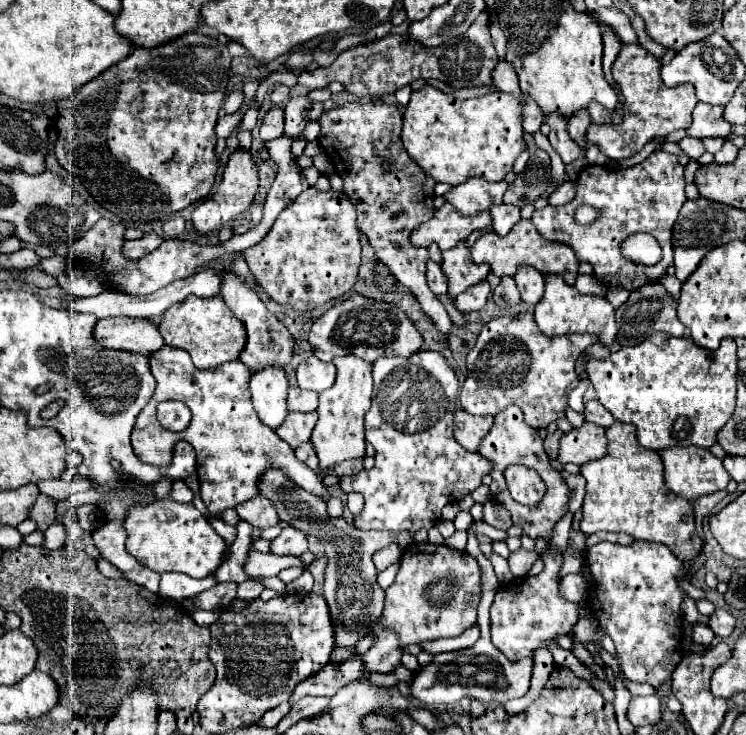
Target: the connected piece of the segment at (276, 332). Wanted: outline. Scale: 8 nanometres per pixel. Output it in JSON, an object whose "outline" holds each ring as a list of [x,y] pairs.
{"outline":[[[224,270],[224,272],[220,272],[220,296],[224,298],[224,302],[228,304],[232,314],[244,322],[246,332],[248,332],[248,342],[240,354],[240,360],[246,366],[250,366],[252,370],[260,370],[268,364],[286,366],[292,356],[294,340],[292,340],[290,332],[286,330],[286,326],[272,312],[266,310],[266,306],[262,304],[258,294],[250,288],[250,284],[234,270]]]}

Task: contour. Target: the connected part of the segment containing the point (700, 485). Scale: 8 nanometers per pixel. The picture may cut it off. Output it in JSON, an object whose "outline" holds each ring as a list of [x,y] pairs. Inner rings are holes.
{"outline":[[[686,446],[686,448],[666,448],[660,452],[662,462],[664,462],[664,482],[666,486],[686,498],[686,500],[696,500],[698,496],[704,494],[714,494],[718,490],[724,490],[726,484],[730,482],[728,472],[722,466],[722,460],[716,458],[710,450],[698,448],[698,446]]]}

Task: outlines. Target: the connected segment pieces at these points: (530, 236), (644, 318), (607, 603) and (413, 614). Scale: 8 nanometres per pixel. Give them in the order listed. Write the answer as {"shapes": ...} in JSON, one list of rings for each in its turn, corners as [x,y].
{"shapes":[[[[520,220],[506,236],[496,236],[496,232],[488,232],[482,236],[484,238],[478,238],[476,244],[472,246],[472,260],[476,264],[480,264],[480,262],[490,264],[492,272],[500,278],[506,274],[514,276],[514,272],[520,264],[530,264],[530,266],[536,266],[542,274],[550,274],[550,272],[560,274],[566,280],[566,284],[574,284],[574,280],[576,280],[578,258],[572,252],[572,248],[568,248],[566,244],[560,244],[560,242],[544,240],[532,220]]],[[[660,282],[644,284],[638,290],[630,292],[630,298],[616,310],[616,324],[618,324],[618,344],[620,346],[636,346],[652,332],[668,332],[670,336],[684,336],[686,328],[680,324],[676,316],[676,300]]],[[[636,540],[630,546],[618,544],[598,544],[586,550],[580,576],[588,584],[588,598],[592,598],[592,612],[598,618],[600,628],[614,640],[616,658],[624,676],[632,682],[648,682],[654,688],[670,682],[676,664],[682,660],[680,636],[682,636],[682,616],[680,604],[684,592],[678,588],[676,578],[682,576],[682,562],[664,544],[652,544]]],[[[412,542],[412,546],[406,548],[402,554],[400,572],[396,574],[396,580],[390,588],[386,588],[386,604],[384,604],[384,616],[376,628],[372,628],[372,634],[376,636],[376,642],[372,648],[362,654],[362,664],[366,674],[388,674],[400,666],[402,646],[404,644],[420,644],[424,640],[438,640],[438,638],[454,638],[460,636],[466,628],[470,628],[476,622],[476,606],[480,602],[480,570],[476,560],[468,552],[452,550],[448,546],[434,546],[430,542]]]]}

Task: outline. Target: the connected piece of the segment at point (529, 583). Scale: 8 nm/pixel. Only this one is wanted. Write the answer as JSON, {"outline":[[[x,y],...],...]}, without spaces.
{"outline":[[[548,548],[542,556],[544,568],[538,576],[528,576],[522,580],[516,580],[512,584],[500,586],[492,608],[490,608],[490,632],[492,642],[510,658],[520,660],[524,656],[532,656],[532,652],[540,646],[542,640],[552,640],[558,634],[570,634],[572,626],[578,620],[578,608],[576,604],[564,600],[558,596],[558,582],[556,576],[562,568],[562,554],[556,548]]]}

